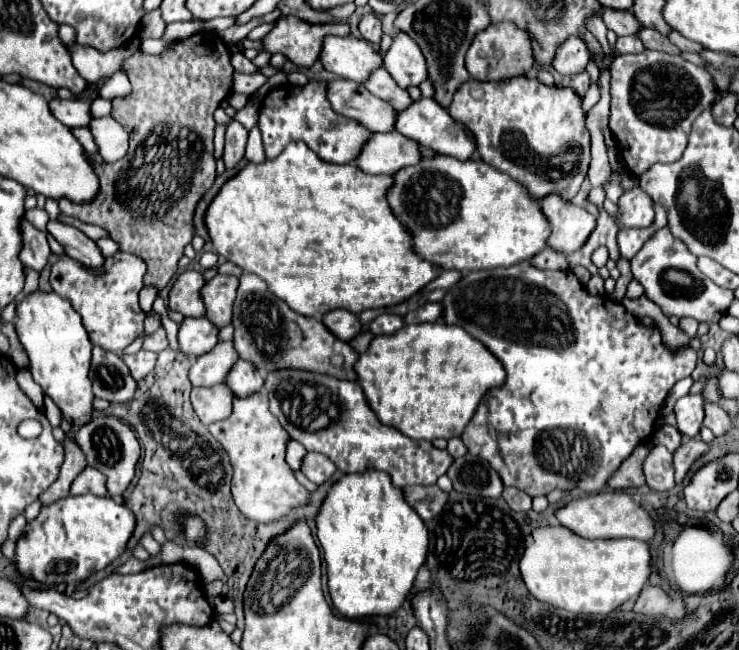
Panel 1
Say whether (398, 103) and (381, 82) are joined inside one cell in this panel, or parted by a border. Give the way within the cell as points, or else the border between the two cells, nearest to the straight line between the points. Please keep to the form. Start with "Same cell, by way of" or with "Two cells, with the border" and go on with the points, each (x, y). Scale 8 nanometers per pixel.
Same cell, by way of (391, 87)

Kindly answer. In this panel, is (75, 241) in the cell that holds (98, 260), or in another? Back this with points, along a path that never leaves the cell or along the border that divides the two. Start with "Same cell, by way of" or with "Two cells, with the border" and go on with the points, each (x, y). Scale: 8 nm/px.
Same cell, by way of (87, 250)

